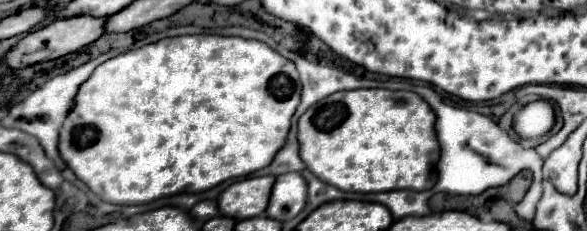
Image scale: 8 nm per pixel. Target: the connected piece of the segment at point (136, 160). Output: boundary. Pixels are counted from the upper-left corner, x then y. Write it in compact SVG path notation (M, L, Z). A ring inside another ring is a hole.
M183 35L183 37L171 37L161 39L157 43L145 45L135 51L121 53L105 63L101 63L93 75L81 85L75 107L65 117L63 129L61 129L61 141L59 151L63 161L73 169L77 179L81 179L97 197L101 197L107 203L119 203L119 205L139 205L149 203L153 199L175 195L175 193L201 193L207 191L227 179L243 177L253 171L259 171L271 163L275 157L275 151L283 147L283 139L287 139L291 129L291 117L301 101L301 87L297 81L297 71L293 65L287 65L289 61L281 57L277 51L273 51L263 41L243 39L243 37L223 37L223 35Z

